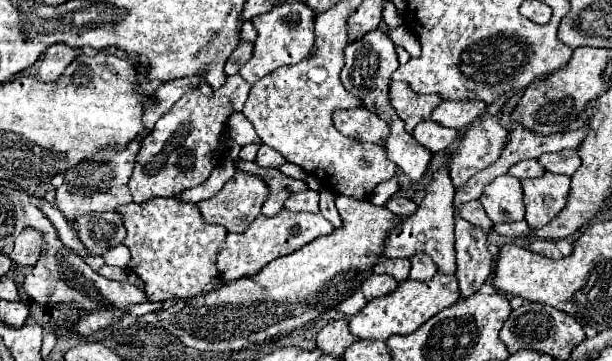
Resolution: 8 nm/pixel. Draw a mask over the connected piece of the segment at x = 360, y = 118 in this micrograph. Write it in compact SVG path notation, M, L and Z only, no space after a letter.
M365 107L335 111L333 123L343 135L361 143L369 141L369 143L383 145L383 141L389 135L389 123L385 123L377 113Z

